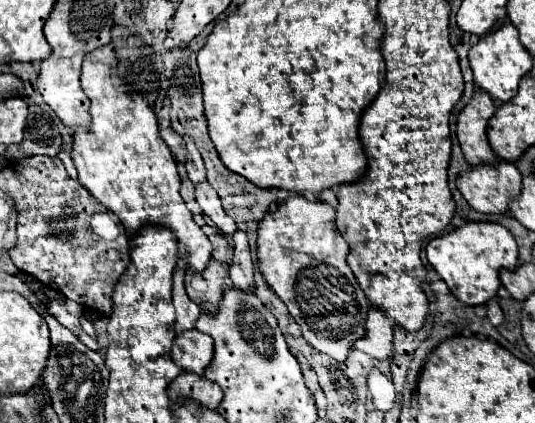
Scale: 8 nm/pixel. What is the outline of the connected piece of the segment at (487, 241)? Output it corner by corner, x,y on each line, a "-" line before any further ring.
468,222
446,236
430,240
426,258
462,304
480,306
498,294
500,270
518,268
518,246
514,236
500,224

